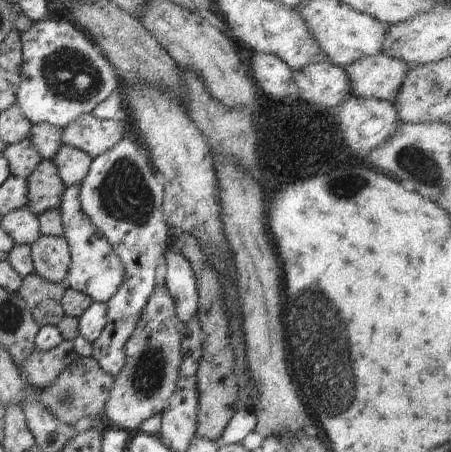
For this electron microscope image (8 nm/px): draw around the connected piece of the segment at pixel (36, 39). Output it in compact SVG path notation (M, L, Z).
M68 20L38 21L25 33L21 34L22 64L20 82L16 89L17 105L22 114L31 123L50 123L63 128L79 118L80 115L91 113L100 102L106 100L116 89L121 89L122 81L118 71L103 54L103 50L86 34L70 24Z

